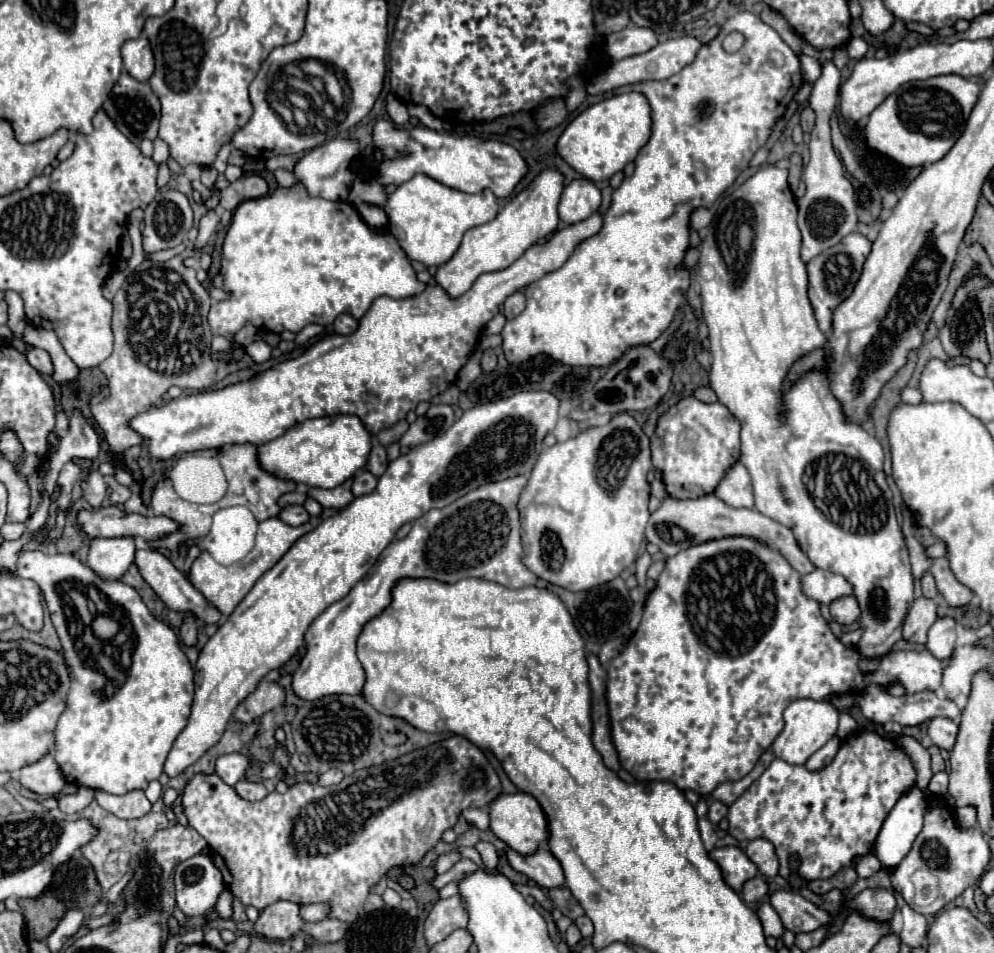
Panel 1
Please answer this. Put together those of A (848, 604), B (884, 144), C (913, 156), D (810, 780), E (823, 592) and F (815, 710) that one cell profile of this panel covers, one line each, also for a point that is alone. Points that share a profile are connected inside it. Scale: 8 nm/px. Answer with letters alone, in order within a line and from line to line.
A
B C
D
E
F

